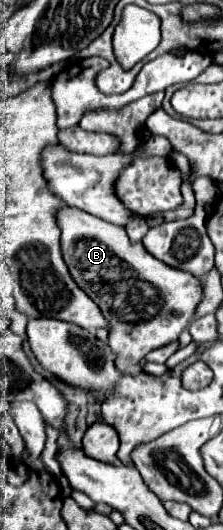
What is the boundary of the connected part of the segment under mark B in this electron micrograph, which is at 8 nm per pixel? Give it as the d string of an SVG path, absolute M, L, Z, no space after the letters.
M63 206L59 208L55 218L61 228L61 254L73 280L95 300L95 304L99 304L103 316L107 316L111 324L109 346L115 352L115 368L125 376L141 374L143 372L141 360L145 358L145 354L175 342L179 334L189 326L199 302L203 300L205 282L185 270L163 264L161 260L151 256L141 242L131 244L127 240L125 228L109 224L85 210Z

